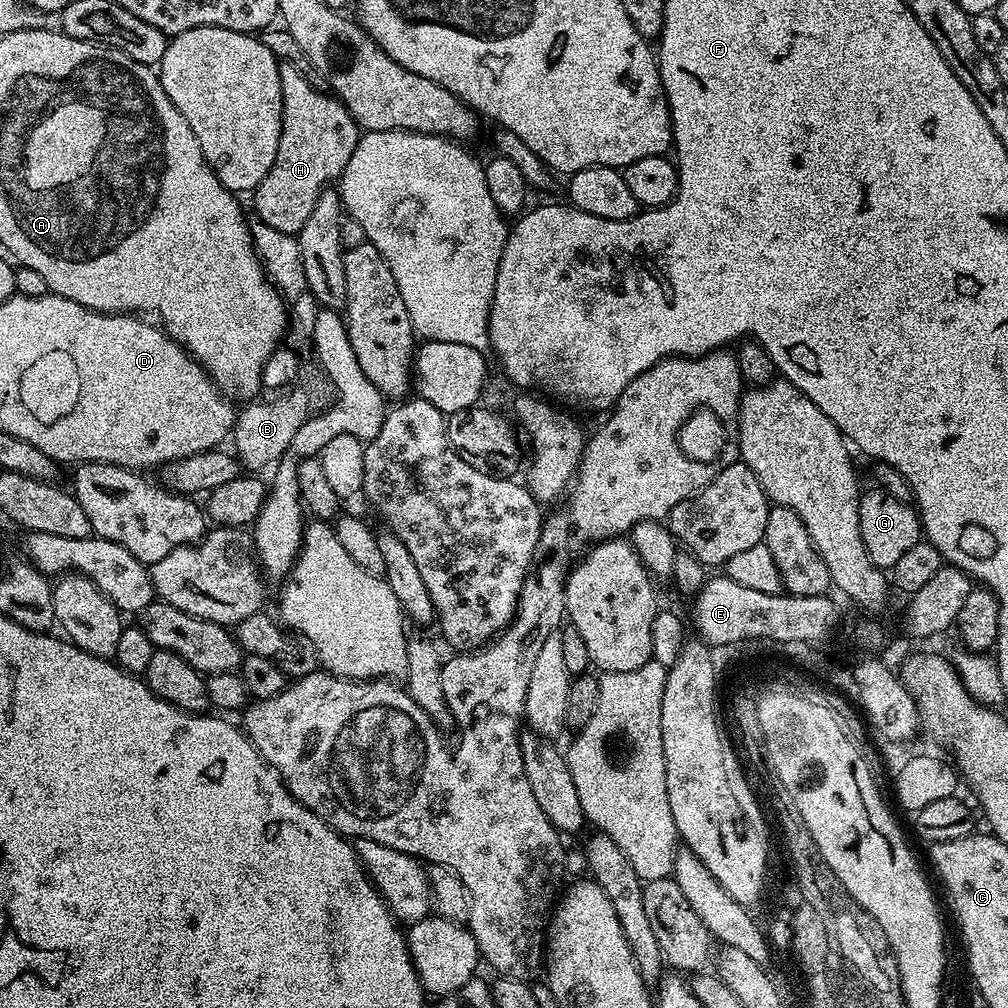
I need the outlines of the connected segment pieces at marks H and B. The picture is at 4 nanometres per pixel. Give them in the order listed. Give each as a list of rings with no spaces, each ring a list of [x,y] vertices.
[[[289,62],[281,63],[282,82],[282,134],[278,138],[278,154],[274,154],[274,166],[262,178],[254,190],[255,215],[266,226],[296,236],[306,218],[314,210],[314,202],[333,182],[339,181],[354,146],[362,135],[362,129],[350,114],[350,110],[327,91],[316,89],[302,73]]]
[[[292,392],[289,396],[276,396],[273,400],[257,399],[247,403],[237,415],[235,425],[230,433],[230,444],[234,455],[240,461],[241,469],[248,474],[264,474],[282,458],[282,454],[290,446],[290,438],[298,434],[298,426],[309,419],[308,400],[300,392]]]

